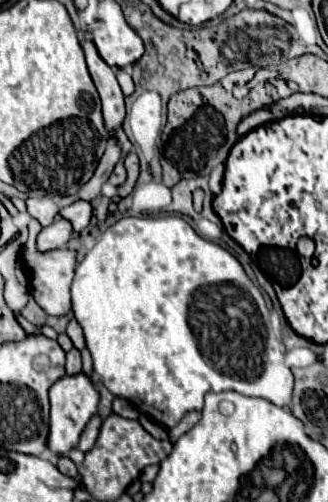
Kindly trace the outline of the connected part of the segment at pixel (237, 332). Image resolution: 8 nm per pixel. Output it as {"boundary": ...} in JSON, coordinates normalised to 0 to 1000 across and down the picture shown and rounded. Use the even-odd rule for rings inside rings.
{"boundary":[[[442,430],[442,434],[369,434],[357,446],[320,458],[308,482],[296,482],[253,514],[253,522],[229,534],[229,554],[216,570],[216,598],[223,598],[223,622],[235,641],[247,645],[259,661],[265,693],[284,709],[284,737],[308,749],[320,773],[363,793],[393,797],[430,825],[460,829],[473,841],[497,845],[503,853],[527,853],[546,845],[546,837],[588,817],[619,813],[619,789],[631,781],[680,781],[680,777],[716,777],[741,789],[777,789],[808,793],[832,801],[838,809],[881,813],[887,809],[887,785],[893,785],[893,745],[863,725],[869,689],[838,669],[820,637],[820,618],[808,606],[808,594],[796,578],[759,558],[741,530],[710,514],[692,498],[680,498],[668,486],[649,486],[613,470],[595,466],[595,458],[546,430]]]}

